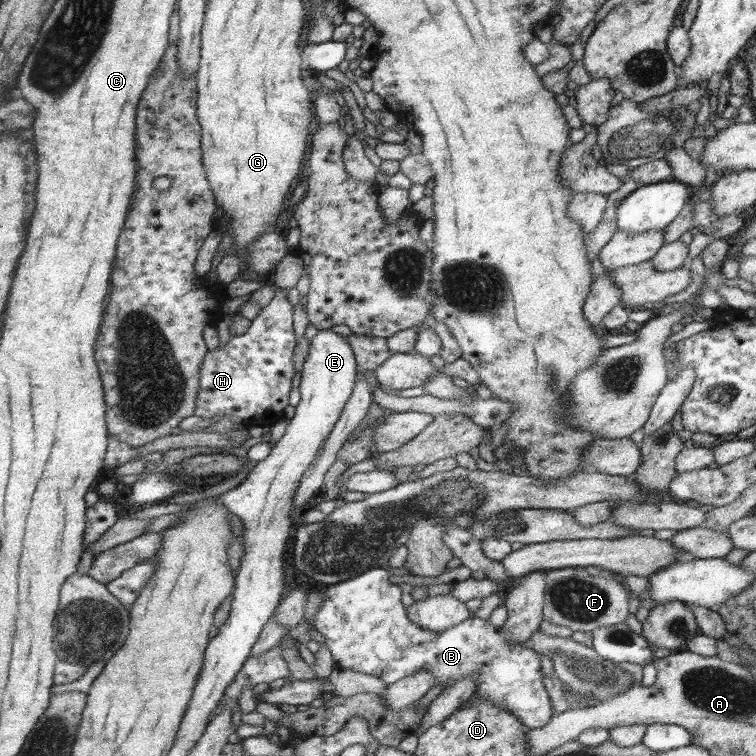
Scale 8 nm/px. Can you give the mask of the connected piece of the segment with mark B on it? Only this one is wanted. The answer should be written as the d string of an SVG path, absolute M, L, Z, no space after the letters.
M372 568L350 580L324 588L324 598L314 616L313 624L314 628L324 635L323 643L332 653L337 666L376 676L387 686L415 672L425 670L434 677L434 684L444 689L453 686L468 674L477 672L475 674L477 689L467 700L467 704L473 704L479 698L494 702L500 708L517 716L528 729L542 728L550 722L556 712L554 705L550 704L551 698L548 698L549 692L546 692L542 660L535 649L518 641L510 642L500 626L497 627L489 620L477 617L465 620L464 623L457 624L448 631L424 630L407 616L407 608L404 608L401 602L401 587L390 582L389 575L385 568Z

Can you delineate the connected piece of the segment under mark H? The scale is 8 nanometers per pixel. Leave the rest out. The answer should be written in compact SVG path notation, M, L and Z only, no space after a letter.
M275 291L272 301L251 320L247 332L231 337L226 345L207 352L200 372L196 416L227 416L237 422L245 422L283 411L289 405L288 394L292 390L295 365L292 362L296 346L293 327L295 306L284 291Z

